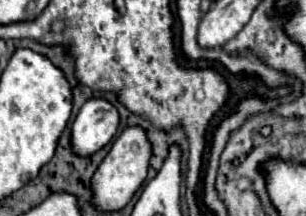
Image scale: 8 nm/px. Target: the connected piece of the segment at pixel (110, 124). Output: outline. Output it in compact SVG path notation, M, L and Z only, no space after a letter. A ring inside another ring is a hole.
M90 98L72 124L72 150L90 156L104 148L116 134L120 114L114 104L104 98Z

